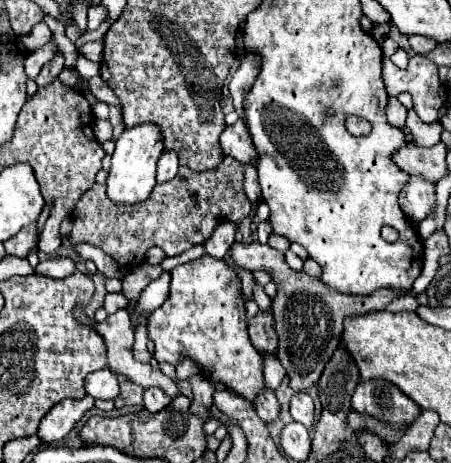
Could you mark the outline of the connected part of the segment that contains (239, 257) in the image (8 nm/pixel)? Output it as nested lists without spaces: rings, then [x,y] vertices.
[[[234,243],[230,247],[230,251],[232,251],[234,263],[238,267],[244,267],[250,271],[262,269],[272,277],[272,281],[278,287],[276,297],[272,299],[274,327],[276,327],[278,341],[280,341],[276,355],[278,355],[282,367],[286,369],[290,389],[296,393],[318,383],[320,371],[324,369],[324,363],[328,363],[328,359],[332,357],[332,351],[336,351],[336,347],[342,339],[342,329],[344,329],[346,317],[382,311],[396,297],[402,297],[402,295],[412,291],[412,288],[408,291],[402,291],[402,289],[382,287],[382,289],[378,289],[366,297],[348,295],[348,293],[342,293],[342,291],[328,287],[318,277],[310,277],[304,271],[290,269],[284,261],[284,253],[272,249],[270,245]]]

